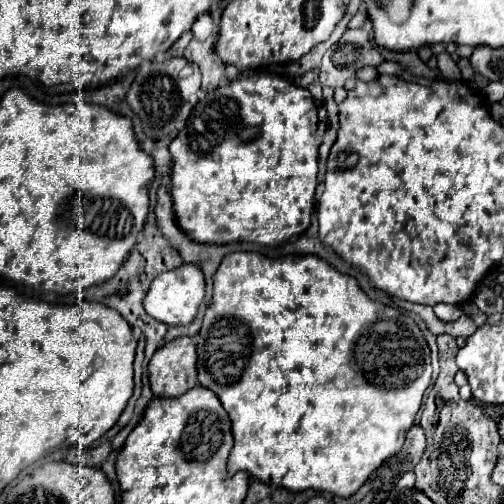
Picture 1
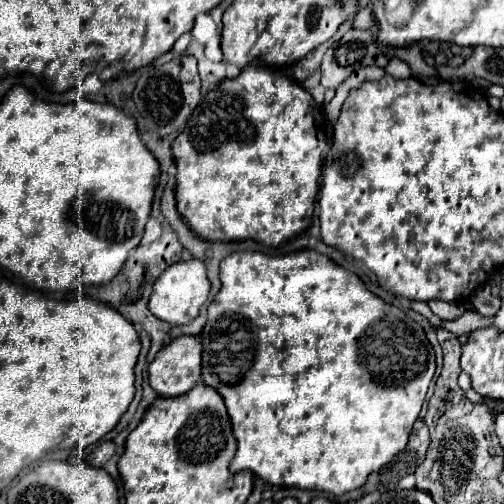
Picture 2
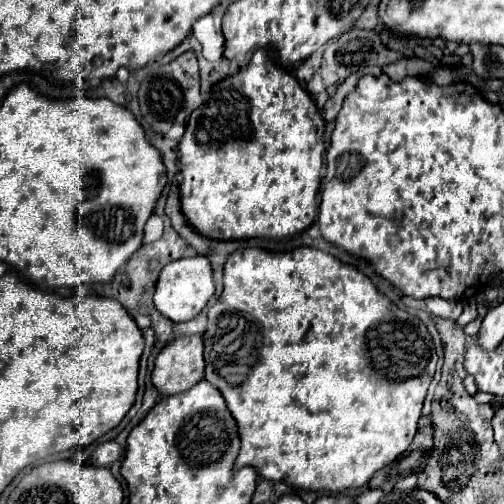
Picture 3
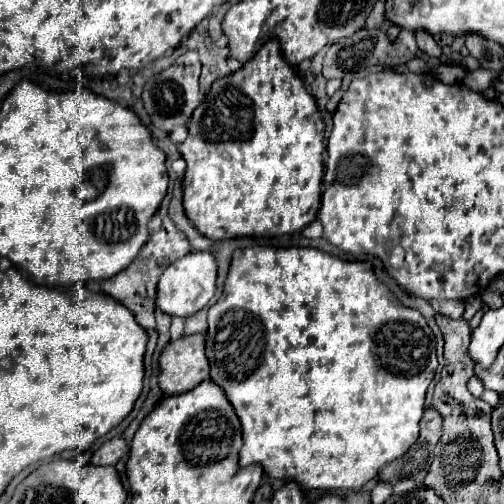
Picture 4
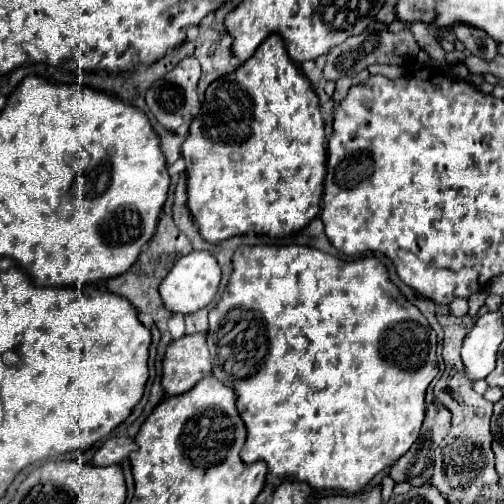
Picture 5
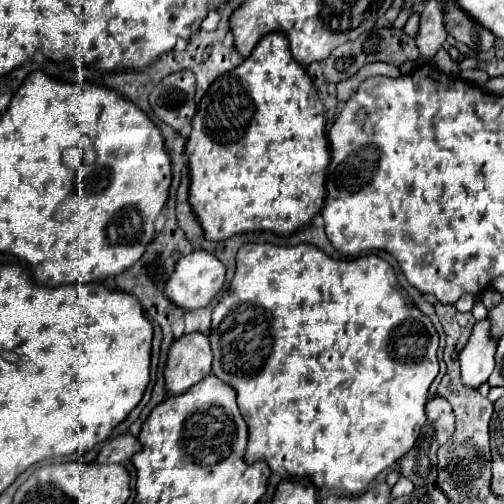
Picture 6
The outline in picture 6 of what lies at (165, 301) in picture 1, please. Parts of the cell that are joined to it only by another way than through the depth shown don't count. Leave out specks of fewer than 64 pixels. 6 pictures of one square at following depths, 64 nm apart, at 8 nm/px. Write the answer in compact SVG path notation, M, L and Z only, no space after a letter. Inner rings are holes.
M194 250L186 256L182 256L178 262L176 262L176 268L170 276L170 280L166 282L166 288L164 288L164 296L176 304L178 308L184 308L184 310L196 310L196 308L204 308L210 304L210 300L222 290L222 284L224 284L224 276L226 276L226 268L224 264L210 252L206 250Z

